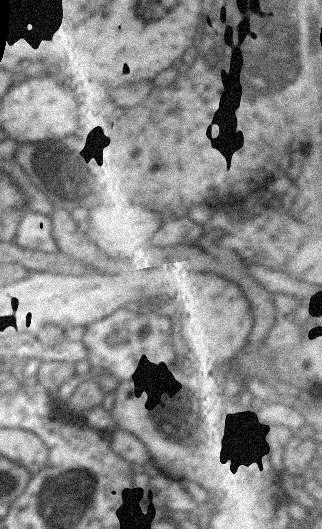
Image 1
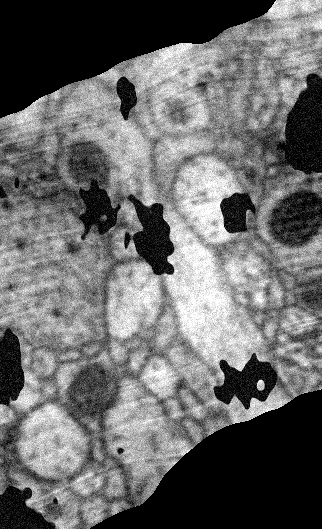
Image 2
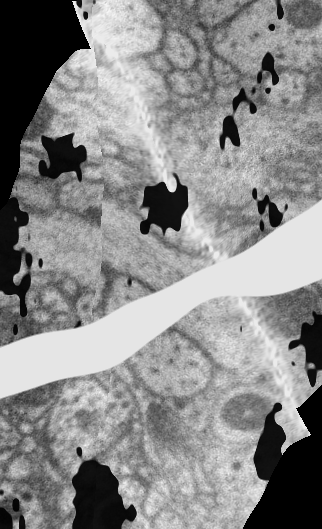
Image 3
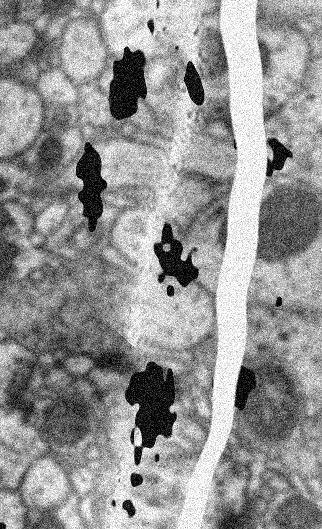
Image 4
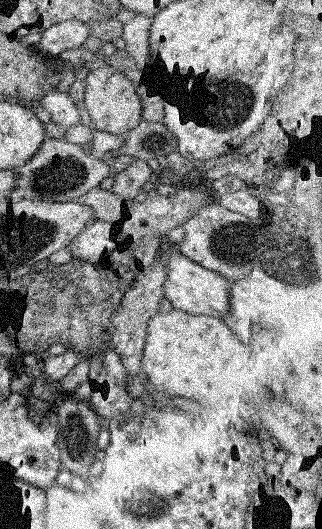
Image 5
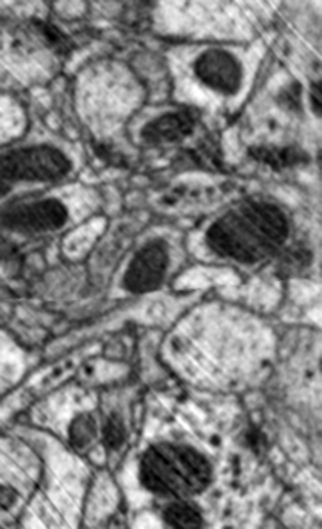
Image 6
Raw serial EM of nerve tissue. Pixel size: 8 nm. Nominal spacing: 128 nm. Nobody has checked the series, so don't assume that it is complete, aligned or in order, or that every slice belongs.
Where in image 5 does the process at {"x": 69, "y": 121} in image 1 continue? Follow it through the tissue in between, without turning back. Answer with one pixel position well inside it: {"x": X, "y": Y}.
{"x": 3, "y": 135}

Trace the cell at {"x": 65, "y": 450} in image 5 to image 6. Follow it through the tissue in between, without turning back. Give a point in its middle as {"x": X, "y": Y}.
{"x": 116, "y": 404}

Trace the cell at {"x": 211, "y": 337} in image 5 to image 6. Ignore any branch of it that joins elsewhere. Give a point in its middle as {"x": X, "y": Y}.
{"x": 214, "y": 347}

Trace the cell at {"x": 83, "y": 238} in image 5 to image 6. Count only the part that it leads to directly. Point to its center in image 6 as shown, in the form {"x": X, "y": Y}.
{"x": 76, "y": 246}

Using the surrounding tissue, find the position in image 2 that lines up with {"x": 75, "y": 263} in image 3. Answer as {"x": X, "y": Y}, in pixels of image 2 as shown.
{"x": 229, "y": 304}

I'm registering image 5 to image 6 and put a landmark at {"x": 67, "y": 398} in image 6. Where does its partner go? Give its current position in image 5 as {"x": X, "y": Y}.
{"x": 32, "y": 422}

